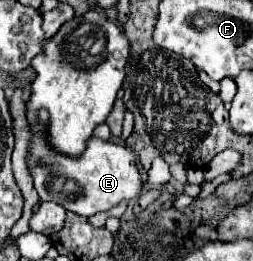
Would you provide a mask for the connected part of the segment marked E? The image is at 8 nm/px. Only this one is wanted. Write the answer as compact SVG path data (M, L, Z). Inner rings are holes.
M30 126L30 132L32 132L32 140L28 146L26 162L30 166L30 174L34 178L34 186L42 202L46 200L60 202L66 210L72 210L82 216L94 216L98 212L118 206L122 200L130 202L142 196L144 180L136 166L136 156L128 146L104 142L92 136L86 144L84 154L72 160L72 158L52 152L40 128ZM34 158L38 158L36 164L34 164Z

